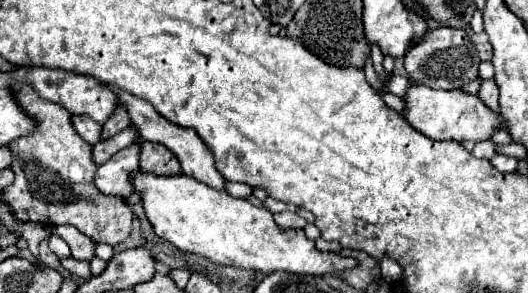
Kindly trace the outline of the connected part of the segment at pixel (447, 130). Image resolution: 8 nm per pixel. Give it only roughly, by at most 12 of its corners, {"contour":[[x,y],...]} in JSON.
{"contour":[[412,84],[404,118],[432,140],[482,142],[498,112],[462,90]]}

